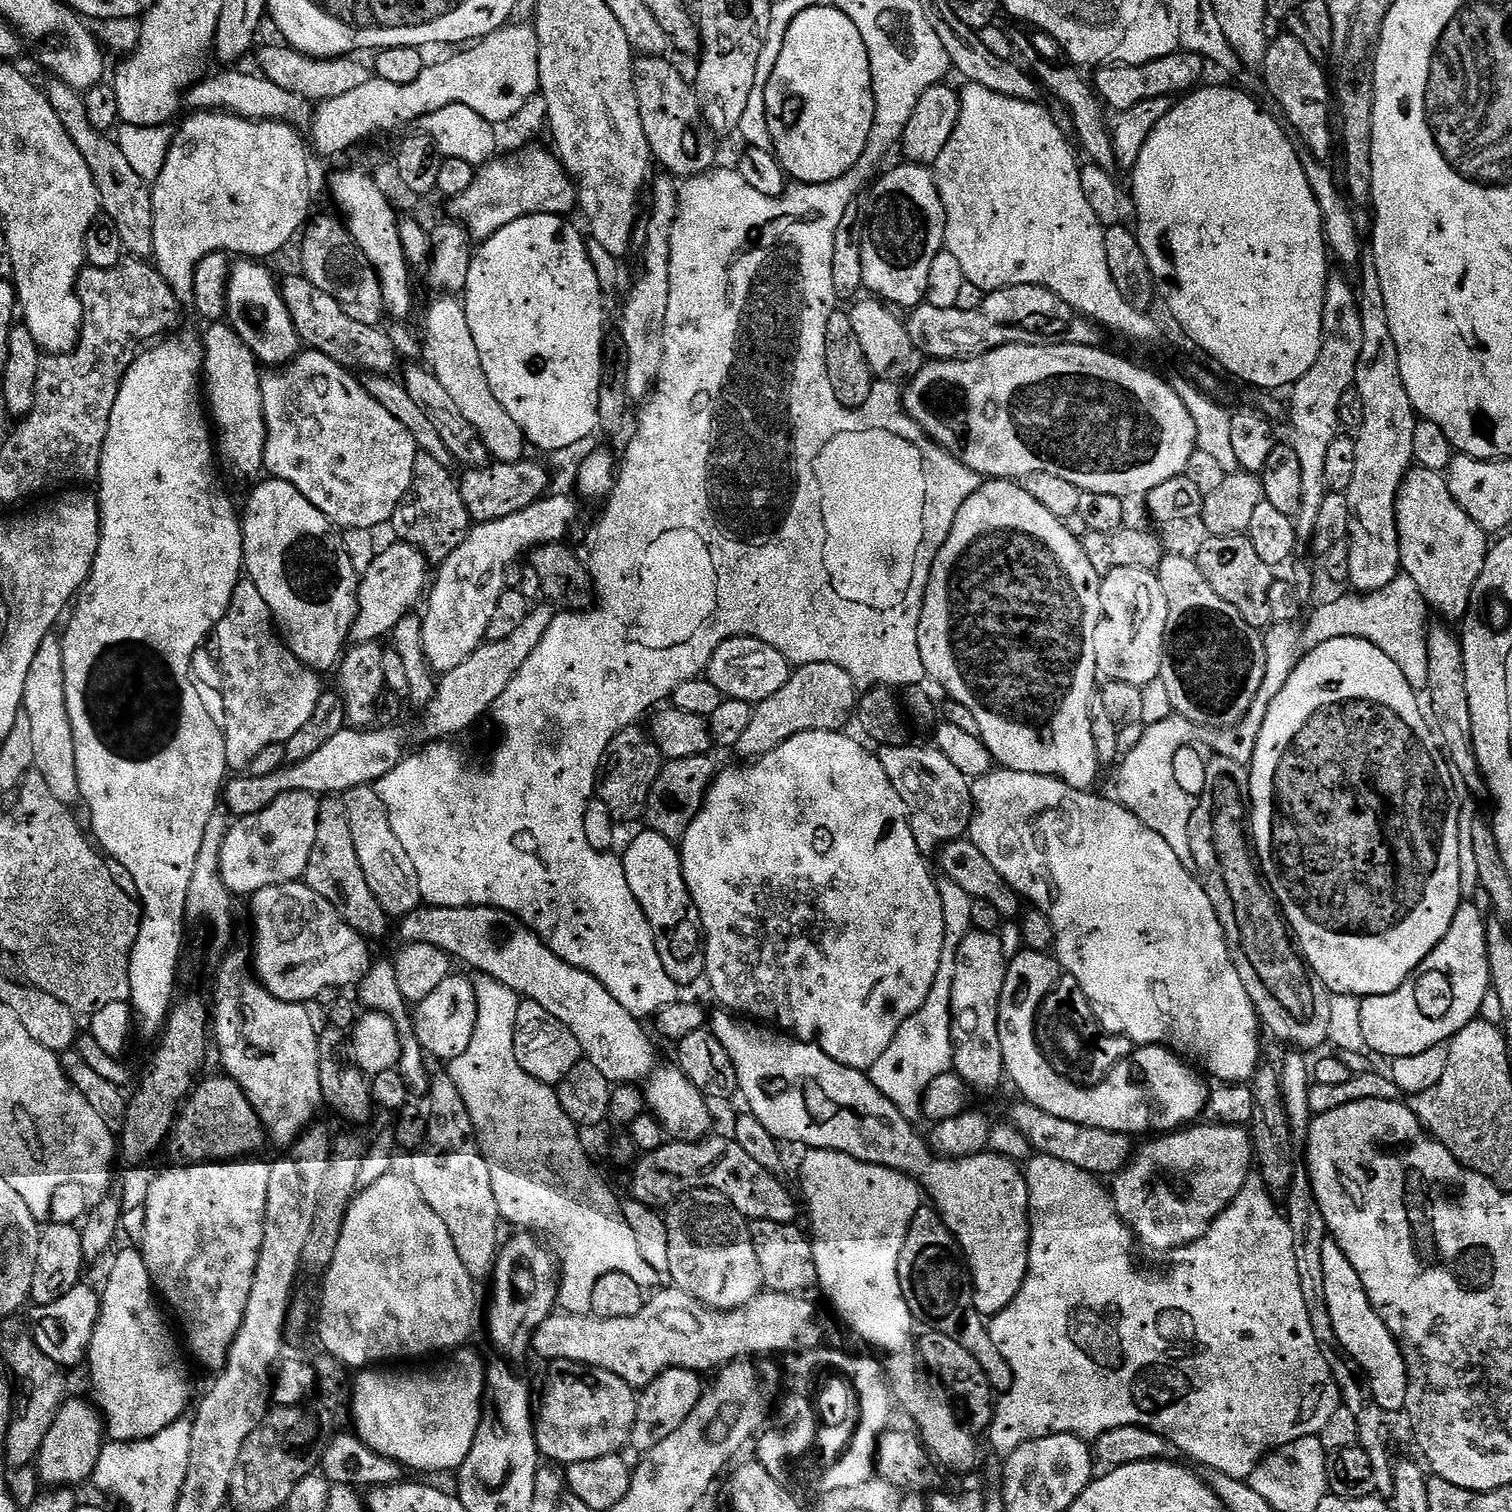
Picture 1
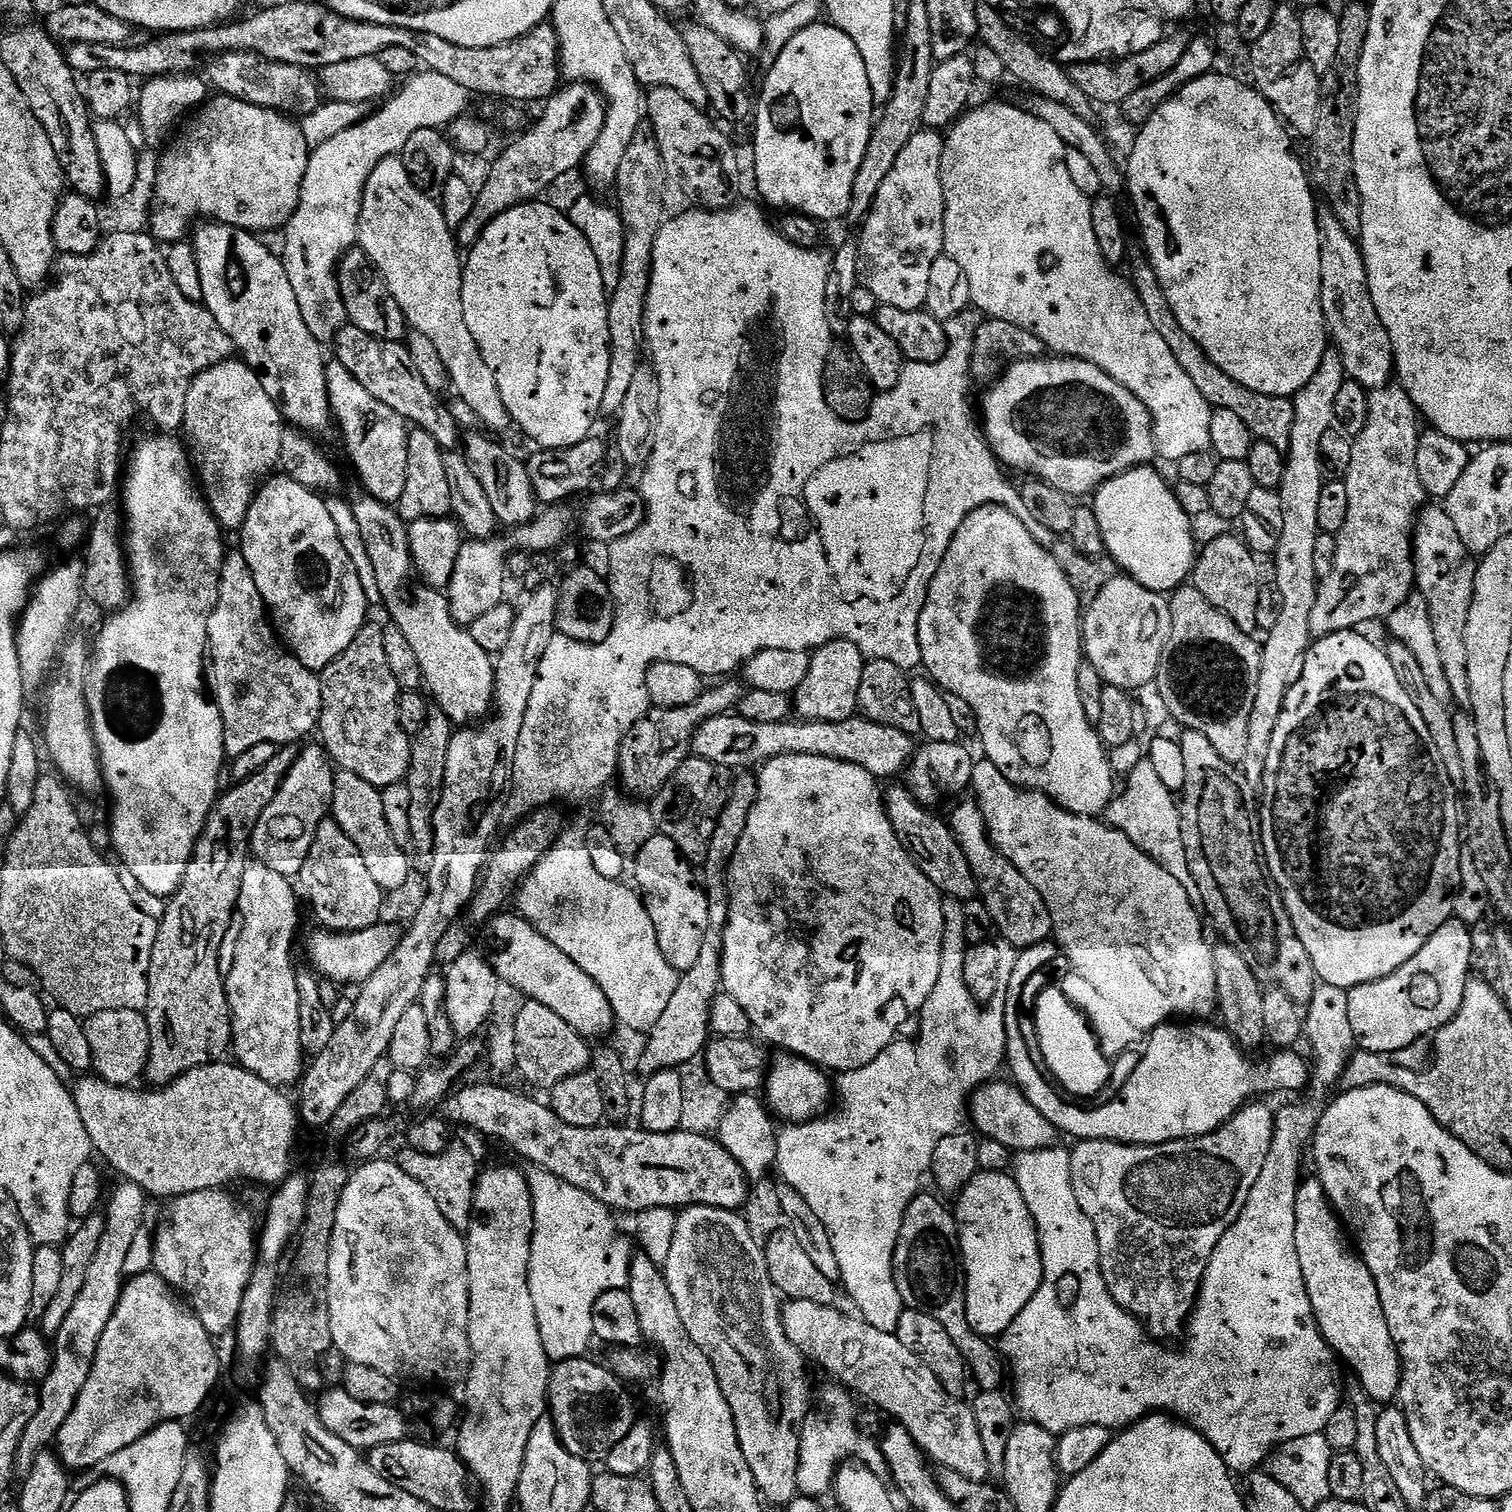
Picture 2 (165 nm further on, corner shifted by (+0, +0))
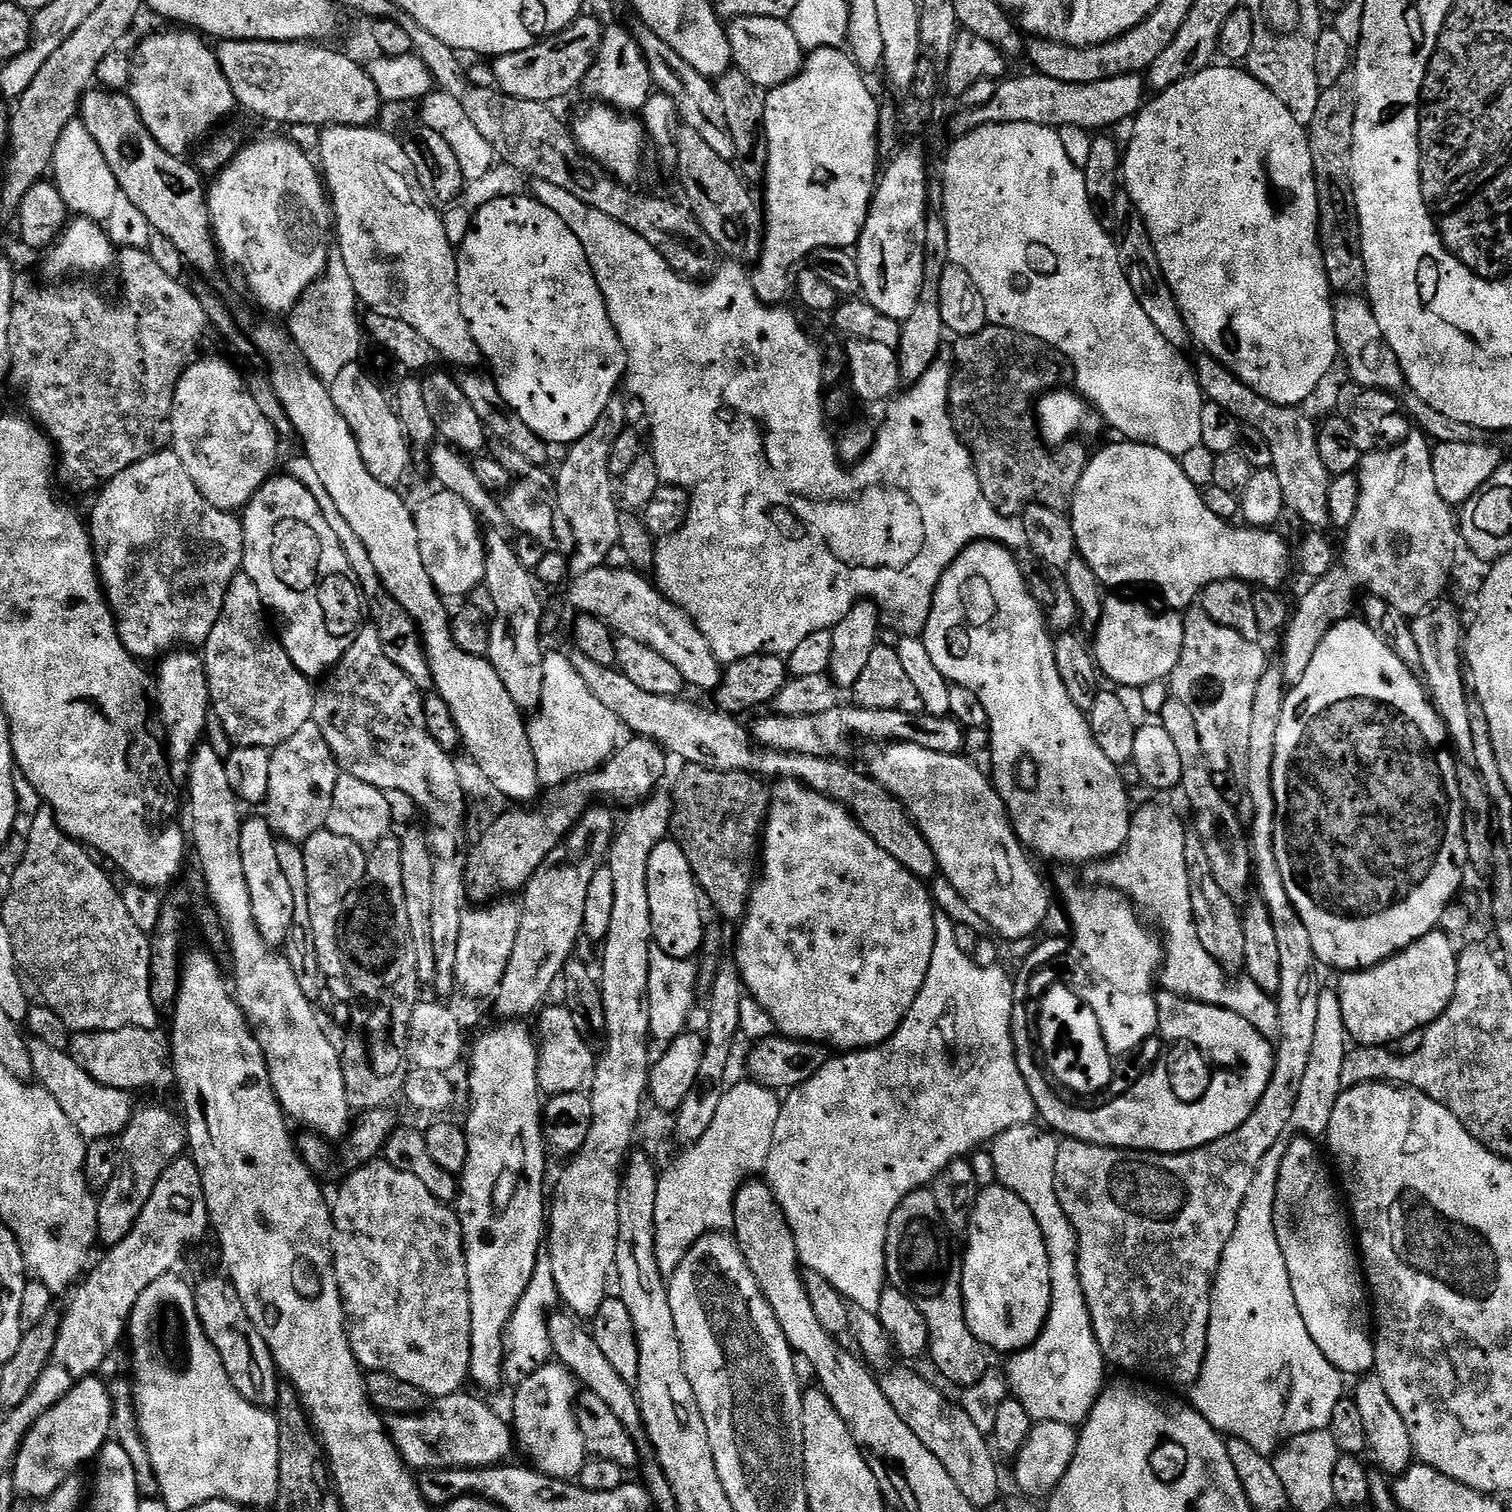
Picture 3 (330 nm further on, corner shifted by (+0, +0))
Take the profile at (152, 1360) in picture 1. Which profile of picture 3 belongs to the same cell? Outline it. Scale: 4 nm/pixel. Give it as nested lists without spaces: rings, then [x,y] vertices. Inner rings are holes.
[[[100,1378],[73,1383],[70,1394],[66,1394],[62,1402],[50,1406],[50,1410],[46,1410],[46,1414],[42,1414],[42,1418],[38,1418],[38,1422],[34,1422],[34,1426],[24,1435],[20,1452],[16,1455],[15,1465],[10,1473],[17,1493],[32,1502],[47,1501],[48,1496],[54,1494],[58,1486],[62,1486],[62,1482],[81,1471],[79,1468],[83,1464],[91,1465],[95,1461],[102,1446],[108,1443],[112,1435],[112,1400],[107,1383],[103,1379],[100,1381]]]

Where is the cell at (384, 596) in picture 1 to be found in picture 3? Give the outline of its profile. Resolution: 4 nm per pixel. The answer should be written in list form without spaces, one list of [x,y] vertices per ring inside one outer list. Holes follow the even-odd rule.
[[[436,490],[420,505],[415,505],[414,515],[418,542],[422,550],[422,563],[426,566],[426,574],[430,574],[430,582],[445,598],[451,596],[471,597],[475,588],[484,582],[484,537],[481,521],[472,507],[458,494],[450,494]]]

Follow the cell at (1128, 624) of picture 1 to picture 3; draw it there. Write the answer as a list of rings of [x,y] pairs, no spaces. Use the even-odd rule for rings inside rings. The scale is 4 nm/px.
[[[1112,594],[1105,599],[1102,618],[1094,630],[1094,636],[1096,667],[1100,669],[1103,679],[1113,680],[1113,685],[1121,688],[1144,688],[1150,682],[1167,681],[1174,666],[1178,666],[1178,658],[1182,654],[1184,618],[1172,610],[1164,610],[1159,616],[1144,604],[1135,604],[1132,600],[1123,600],[1120,594]]]

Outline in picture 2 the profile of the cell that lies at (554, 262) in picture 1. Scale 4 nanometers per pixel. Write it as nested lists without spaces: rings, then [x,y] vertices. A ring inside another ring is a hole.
[[[543,202],[519,204],[494,218],[485,226],[480,241],[472,245],[467,253],[462,282],[462,314],[466,318],[466,330],[474,334],[474,342],[478,342],[482,358],[486,358],[486,366],[494,370],[494,379],[498,382],[502,402],[506,402],[506,410],[513,425],[517,429],[520,427],[541,449],[578,446],[578,442],[593,435],[592,427],[596,424],[596,416],[601,415],[602,394],[606,394],[606,378],[610,378],[609,295],[609,289],[602,282],[602,270],[598,270],[598,258],[594,258],[594,250],[582,230],[578,230],[578,226],[574,226],[574,222],[565,213],[551,209]]]

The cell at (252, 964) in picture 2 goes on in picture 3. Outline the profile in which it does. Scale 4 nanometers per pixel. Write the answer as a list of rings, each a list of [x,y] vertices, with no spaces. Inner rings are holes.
[[[263,815],[252,816],[240,825],[242,830],[242,866],[246,869],[246,886],[250,886],[250,902],[254,906],[254,920],[258,922],[258,930],[262,938],[273,946],[283,945],[288,939],[288,931],[294,922],[294,890],[290,890],[290,882],[286,874],[282,874],[282,866],[278,863],[278,850],[276,849],[278,837],[268,825]]]

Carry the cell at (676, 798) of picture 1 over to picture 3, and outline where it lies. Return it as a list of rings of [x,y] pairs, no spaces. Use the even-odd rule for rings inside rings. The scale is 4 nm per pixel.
[[[684,764],[676,776],[676,792],[672,798],[671,839],[686,854],[701,893],[726,920],[743,921],[748,912],[748,900],[758,879],[758,849],[762,844],[764,825],[768,823],[768,808],[772,804],[769,785],[750,772],[710,770],[701,764]]]

